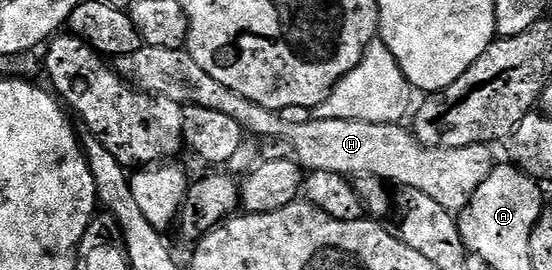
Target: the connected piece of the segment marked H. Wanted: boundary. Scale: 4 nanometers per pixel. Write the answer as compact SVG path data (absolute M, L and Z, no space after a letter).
M141 46L138 53L117 55L114 69L126 83L149 95L170 97L170 101L202 109L214 109L234 117L249 136L264 135L265 140L282 139L292 146L292 155L305 172L325 171L349 177L378 179L397 188L421 191L438 201L442 209L459 213L478 193L478 185L490 177L494 166L493 148L486 143L466 145L458 149L424 147L407 126L400 123L367 123L313 118L303 125L289 125L279 113L246 101L242 93L226 89L222 81L214 81L198 61L184 49L158 49Z

